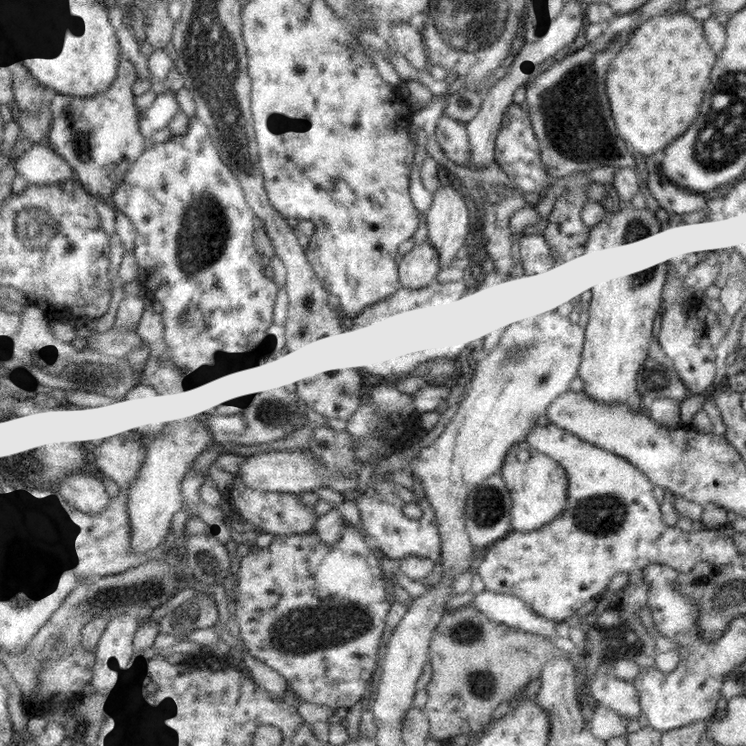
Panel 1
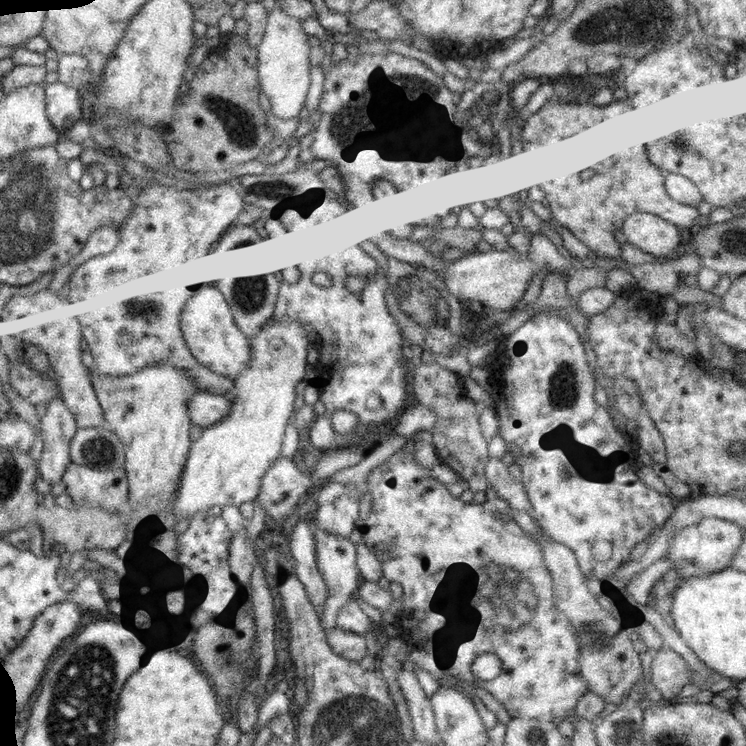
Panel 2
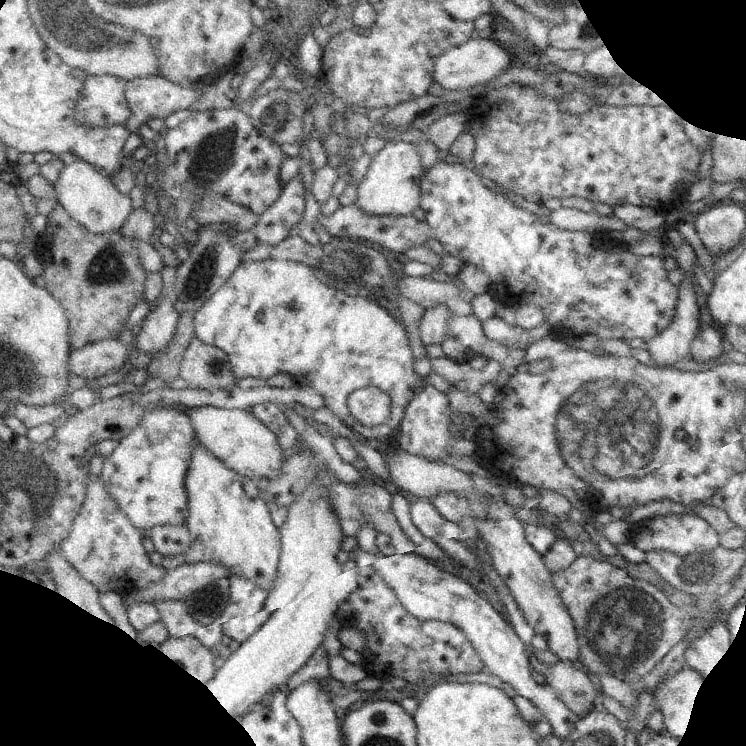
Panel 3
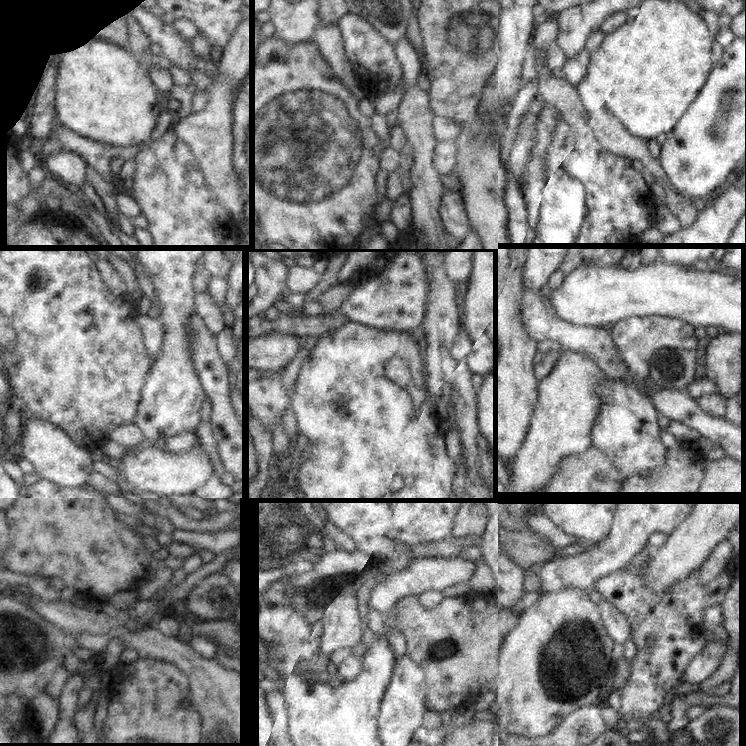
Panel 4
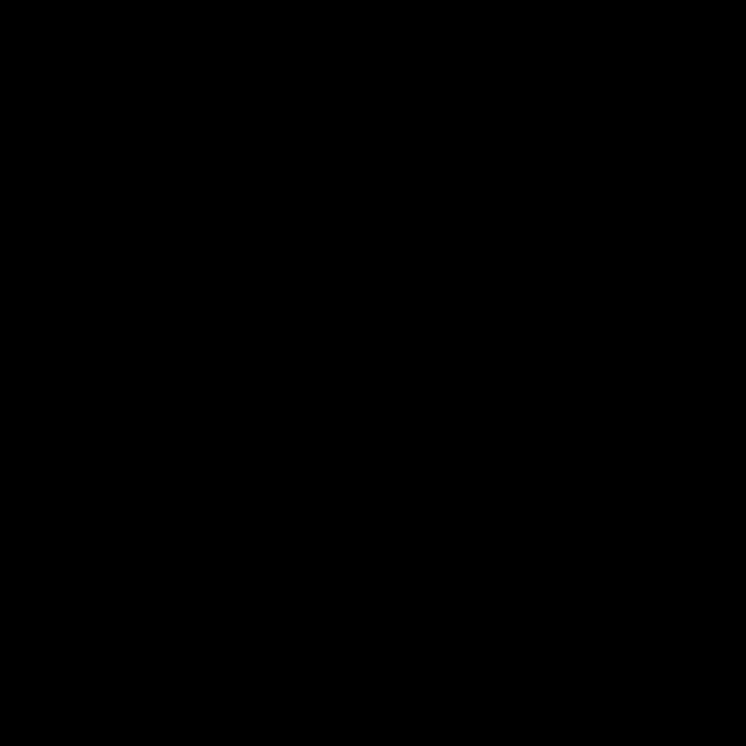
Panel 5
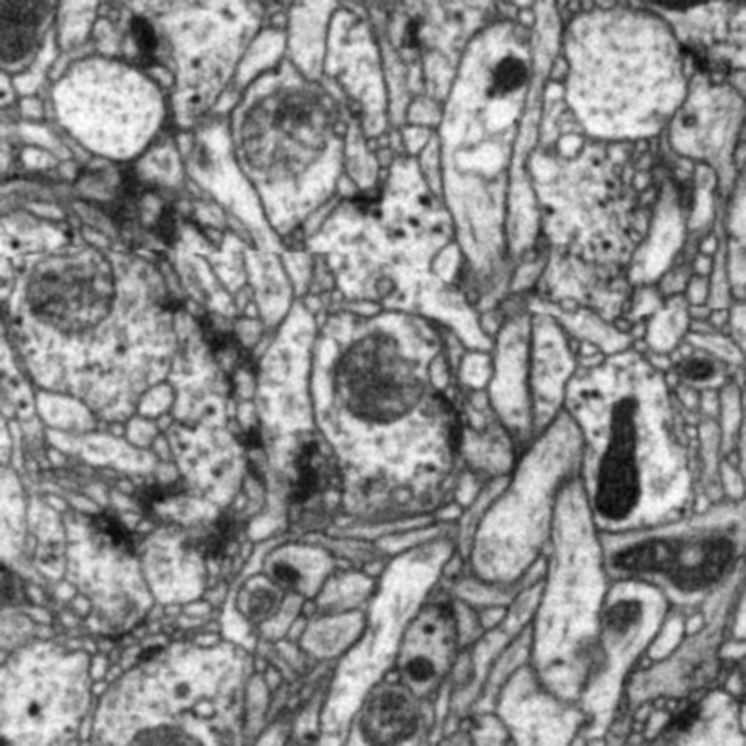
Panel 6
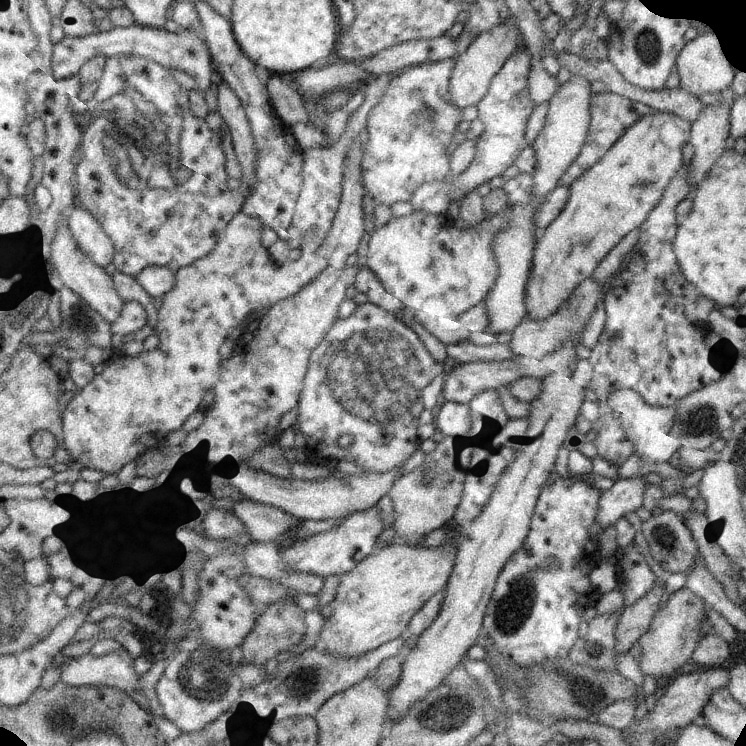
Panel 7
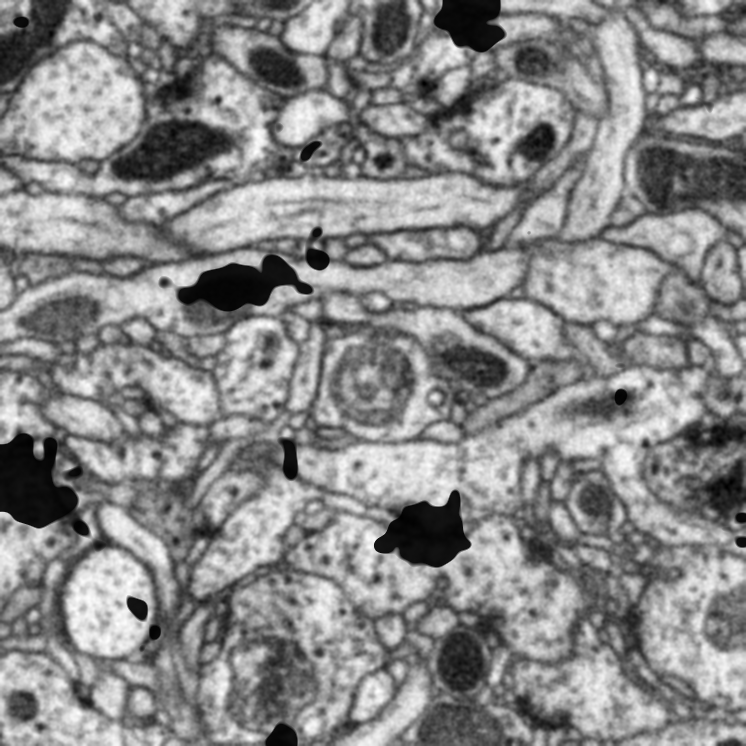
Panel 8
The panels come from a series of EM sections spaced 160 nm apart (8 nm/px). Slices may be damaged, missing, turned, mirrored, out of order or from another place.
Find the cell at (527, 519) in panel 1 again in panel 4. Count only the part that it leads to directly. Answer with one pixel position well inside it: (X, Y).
(507, 393)

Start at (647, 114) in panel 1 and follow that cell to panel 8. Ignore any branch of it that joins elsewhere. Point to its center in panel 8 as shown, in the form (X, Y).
(80, 104)

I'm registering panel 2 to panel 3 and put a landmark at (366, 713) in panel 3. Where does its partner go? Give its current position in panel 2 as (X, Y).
(113, 629)

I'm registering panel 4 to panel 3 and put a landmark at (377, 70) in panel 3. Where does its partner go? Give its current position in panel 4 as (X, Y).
(112, 534)

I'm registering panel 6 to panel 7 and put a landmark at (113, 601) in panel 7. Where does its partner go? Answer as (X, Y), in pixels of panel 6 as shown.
(267, 703)

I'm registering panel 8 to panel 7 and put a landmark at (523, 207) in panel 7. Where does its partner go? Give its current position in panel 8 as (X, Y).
(158, 306)

